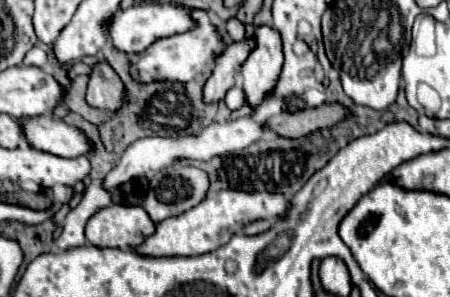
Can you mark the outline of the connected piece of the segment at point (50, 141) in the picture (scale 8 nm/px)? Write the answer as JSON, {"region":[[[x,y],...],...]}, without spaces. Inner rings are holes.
{"region":[[[41,115],[33,119],[21,119],[19,123],[29,143],[39,151],[67,159],[89,155],[93,151],[87,135],[79,127],[67,125],[63,119]]]}

